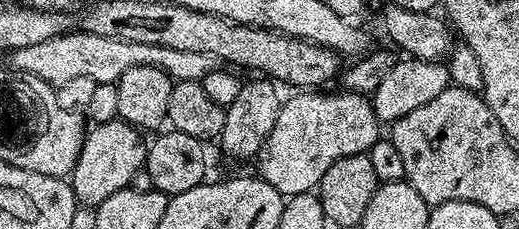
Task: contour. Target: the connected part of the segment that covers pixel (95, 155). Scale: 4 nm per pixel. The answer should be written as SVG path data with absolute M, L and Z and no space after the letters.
M119 117L95 124L87 132L82 153L78 153L78 161L70 176L76 202L81 208L95 209L102 205L106 197L111 197L112 194L129 186L134 173L144 170L144 159L148 156L148 149L143 142L140 144L140 135L141 132L137 128Z

